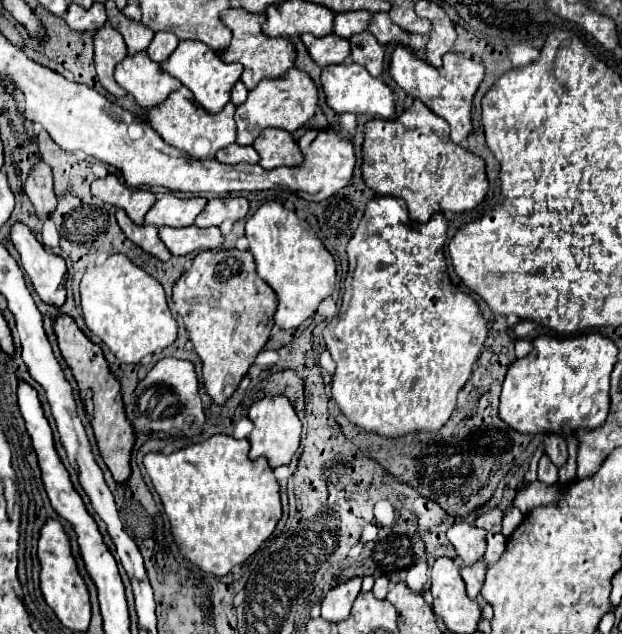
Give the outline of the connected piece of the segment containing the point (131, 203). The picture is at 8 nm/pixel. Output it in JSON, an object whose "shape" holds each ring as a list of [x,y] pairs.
{"shape":[[[109,174],[101,180],[95,180],[91,184],[91,192],[107,202],[113,204],[117,208],[123,208],[127,212],[127,216],[135,222],[135,224],[143,224],[145,214],[149,212],[149,208],[155,204],[155,194],[149,190],[139,190],[139,188],[127,188],[125,184],[119,182],[117,176]]]}

